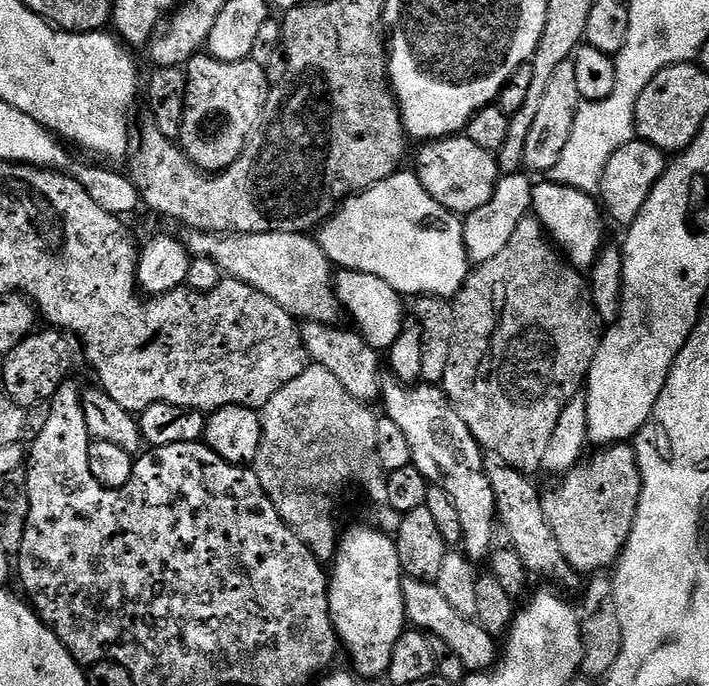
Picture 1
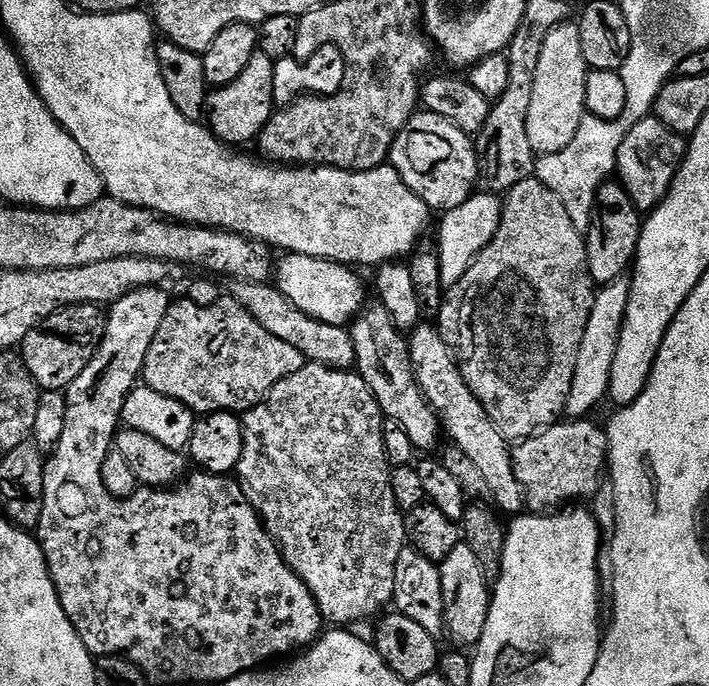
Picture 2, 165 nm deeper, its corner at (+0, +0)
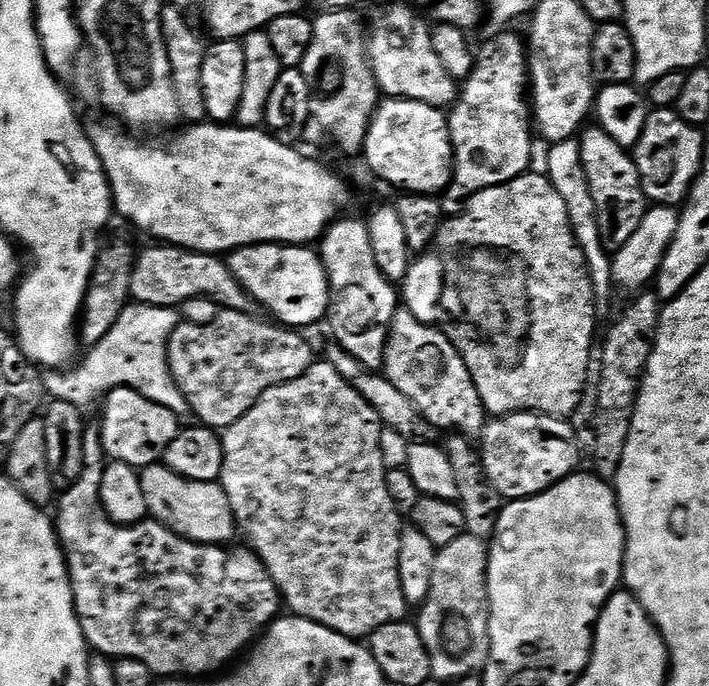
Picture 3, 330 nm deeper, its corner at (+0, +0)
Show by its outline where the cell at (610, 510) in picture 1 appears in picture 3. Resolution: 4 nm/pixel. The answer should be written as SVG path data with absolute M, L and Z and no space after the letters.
M511 412L509 416L497 416L489 419L484 431L478 437L480 457L490 478L490 486L498 490L505 501L525 500L542 494L550 486L562 482L567 476L581 467L580 444L576 441L576 432L568 425L567 419L558 416L546 416L543 412Z

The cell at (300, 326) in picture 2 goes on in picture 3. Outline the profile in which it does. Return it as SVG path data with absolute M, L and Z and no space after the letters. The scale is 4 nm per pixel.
M163 242L141 251L136 257L136 265L132 268L130 278L131 299L138 304L149 304L154 307L179 309L188 299L204 296L212 299L221 309L230 312L257 311L256 299L234 278L227 263L219 255L207 252L189 252L186 248L178 248L174 244Z

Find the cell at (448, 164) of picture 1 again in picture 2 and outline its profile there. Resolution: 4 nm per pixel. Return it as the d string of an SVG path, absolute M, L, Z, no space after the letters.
M427 110L417 111L415 116L411 116L408 124L396 136L396 141L392 143L392 154L390 157L391 167L398 170L402 182L422 202L428 204L429 209L443 214L462 206L477 191L478 188L478 161L476 158L476 146L473 137L467 132L458 130L446 118Z

